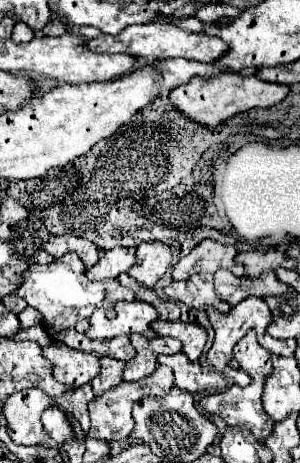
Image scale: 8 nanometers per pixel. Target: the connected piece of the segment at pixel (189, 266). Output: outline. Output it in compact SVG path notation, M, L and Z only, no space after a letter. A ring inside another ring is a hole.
M203 240L173 266L173 280L187 280L199 272L217 272L221 268L235 270L237 250L231 244L221 244L217 240Z

